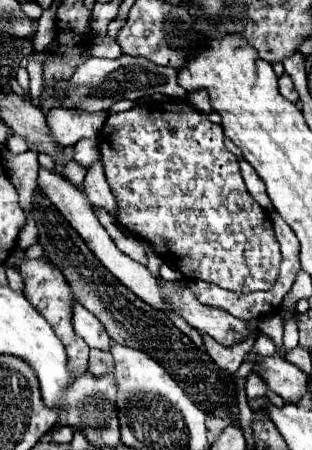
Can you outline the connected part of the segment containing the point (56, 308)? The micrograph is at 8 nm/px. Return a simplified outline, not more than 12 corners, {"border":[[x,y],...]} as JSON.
{"border":[[53,263],[19,265],[25,299],[61,339],[71,377],[89,345],[73,331],[73,293]]}

